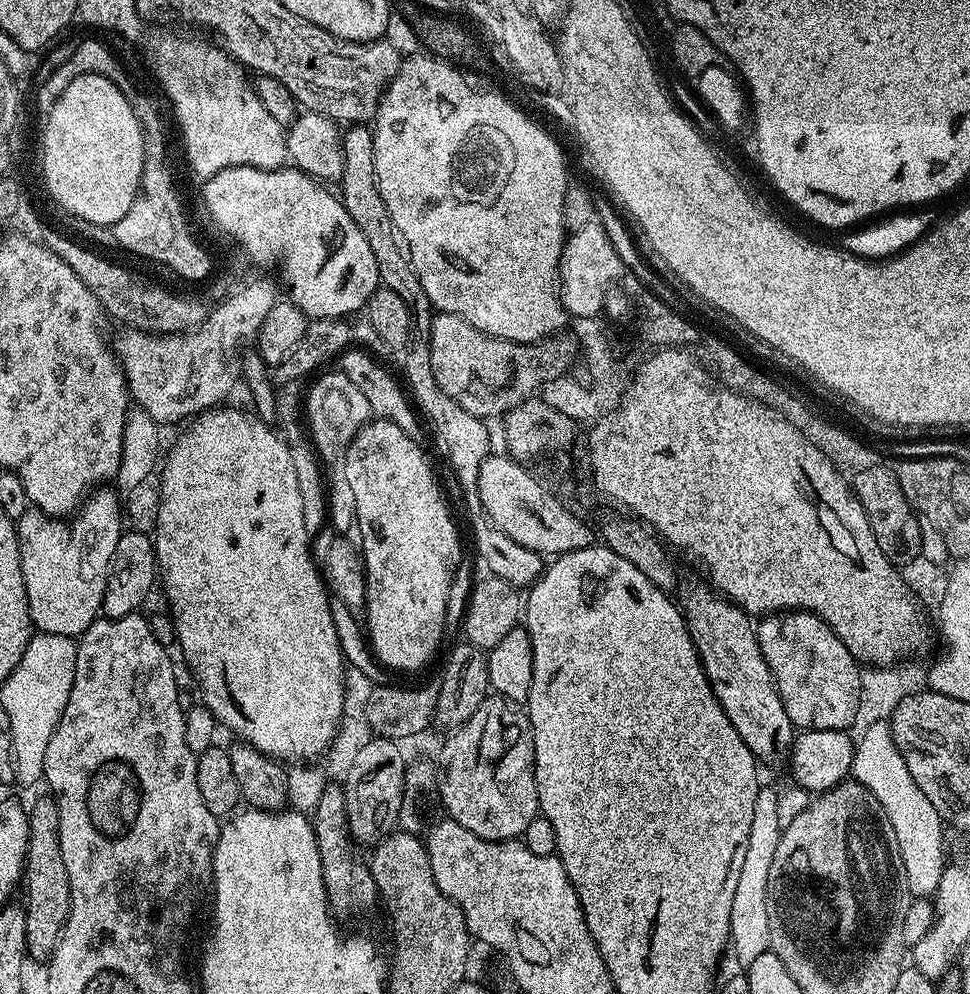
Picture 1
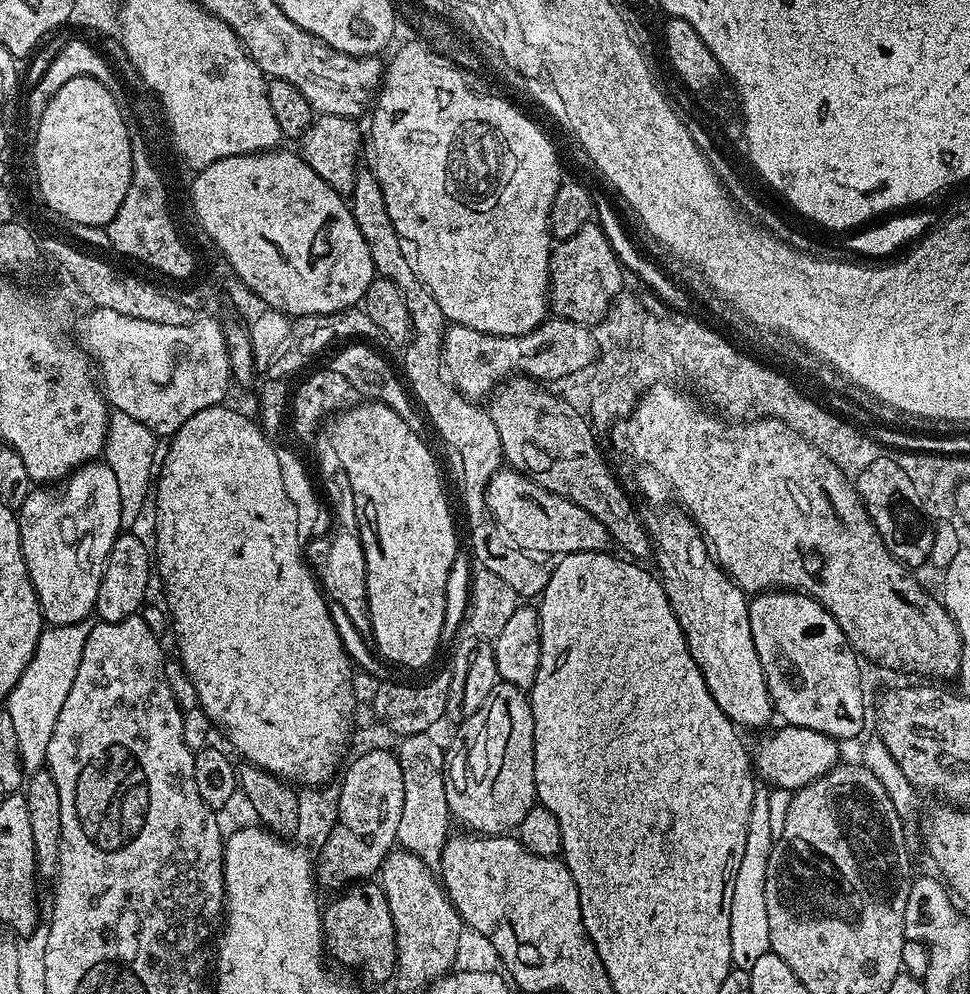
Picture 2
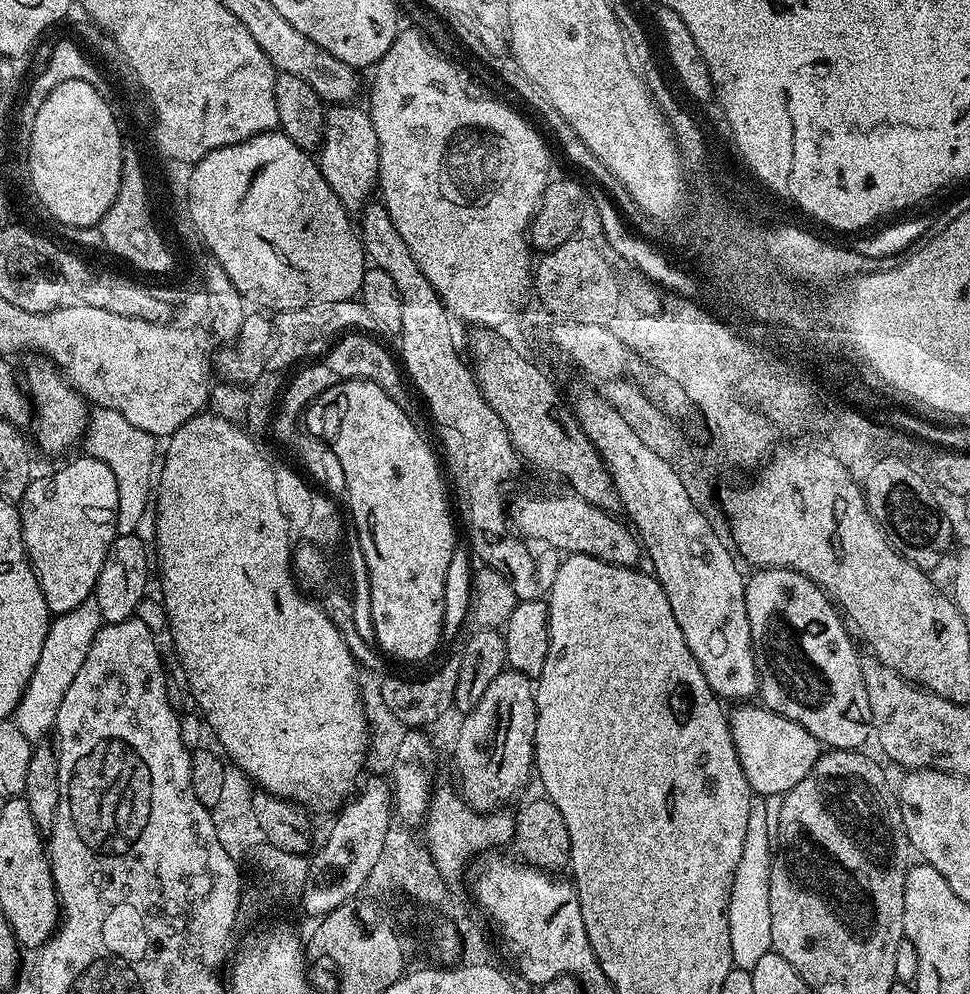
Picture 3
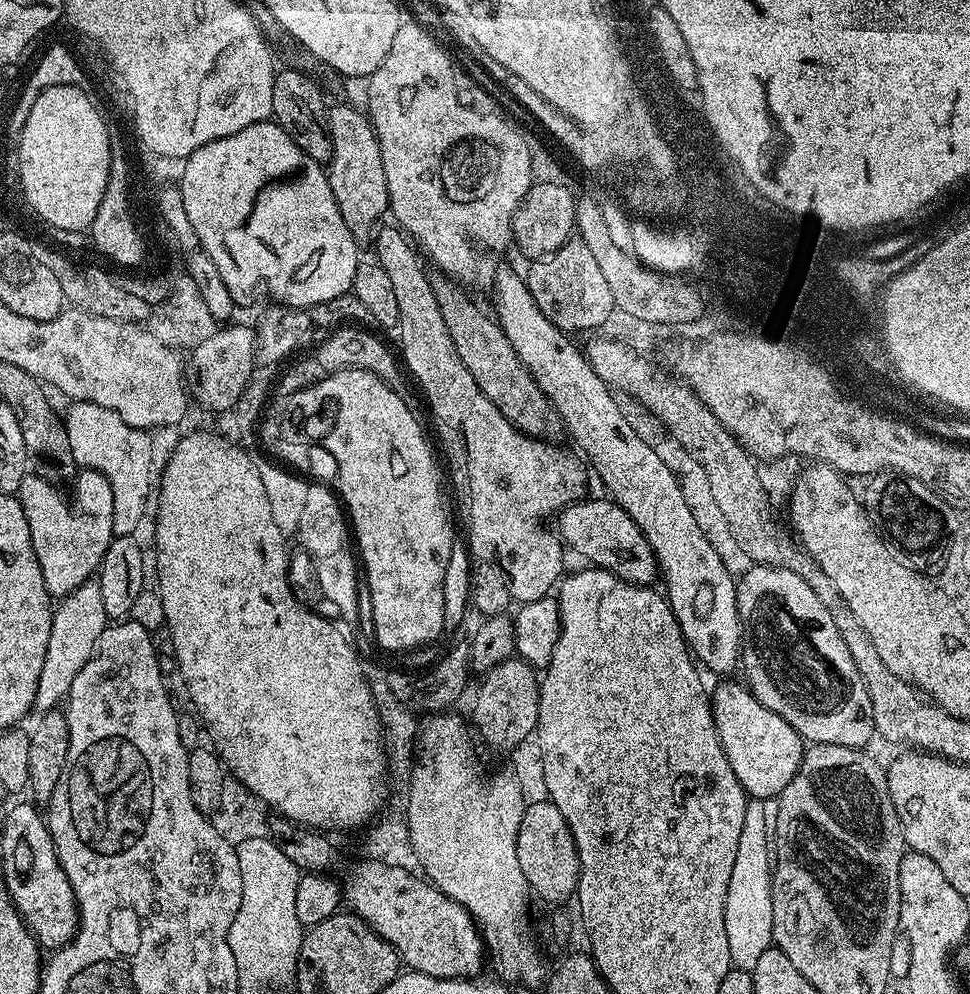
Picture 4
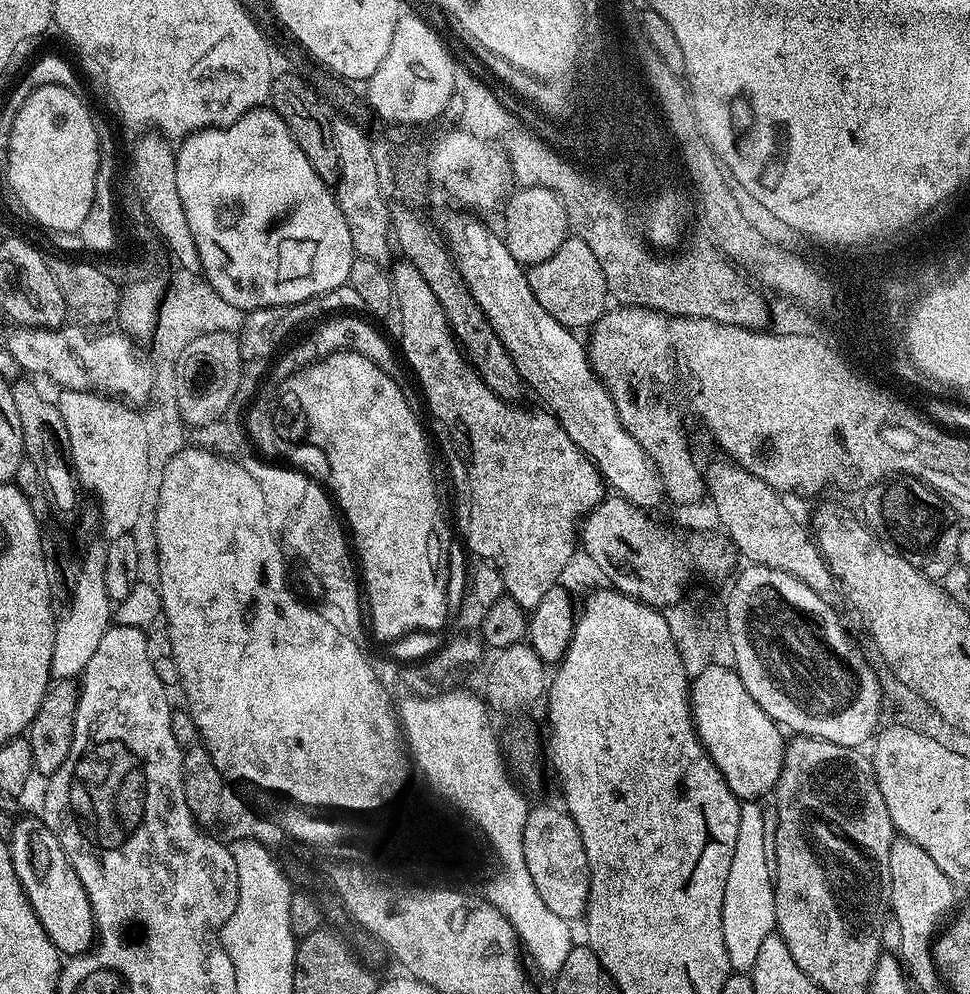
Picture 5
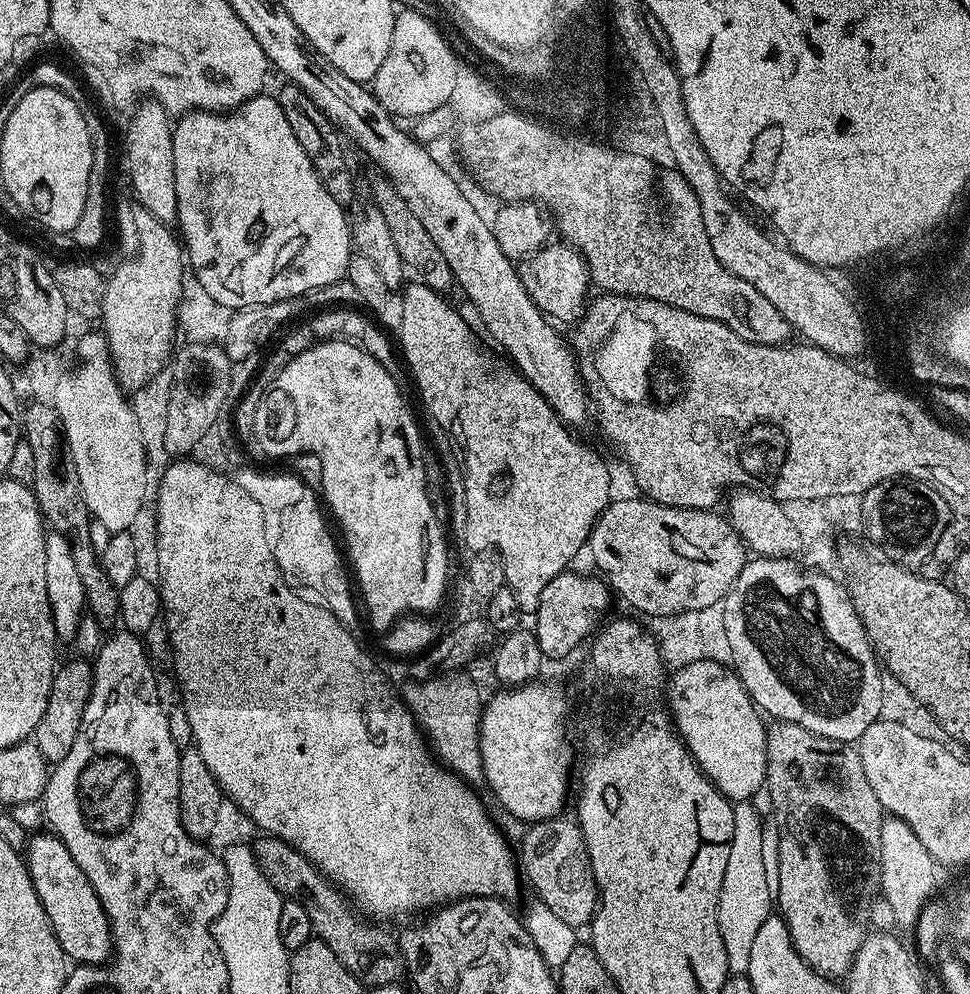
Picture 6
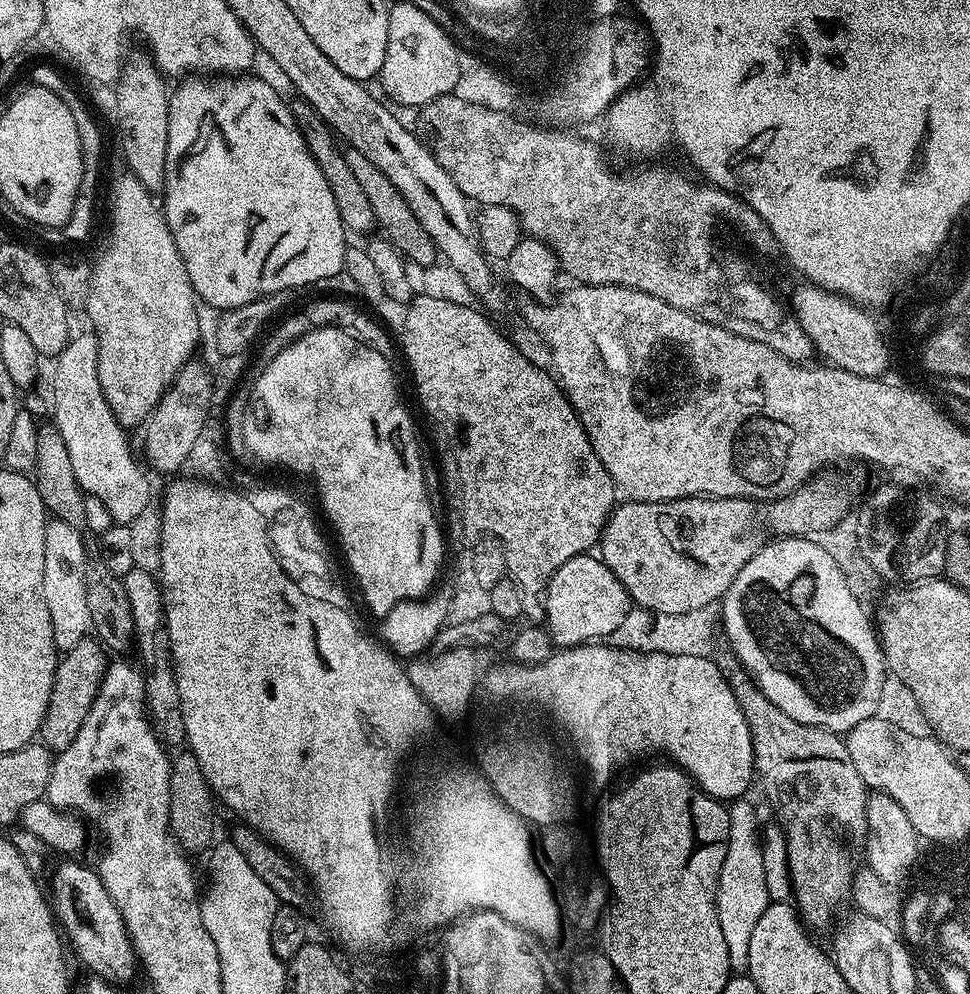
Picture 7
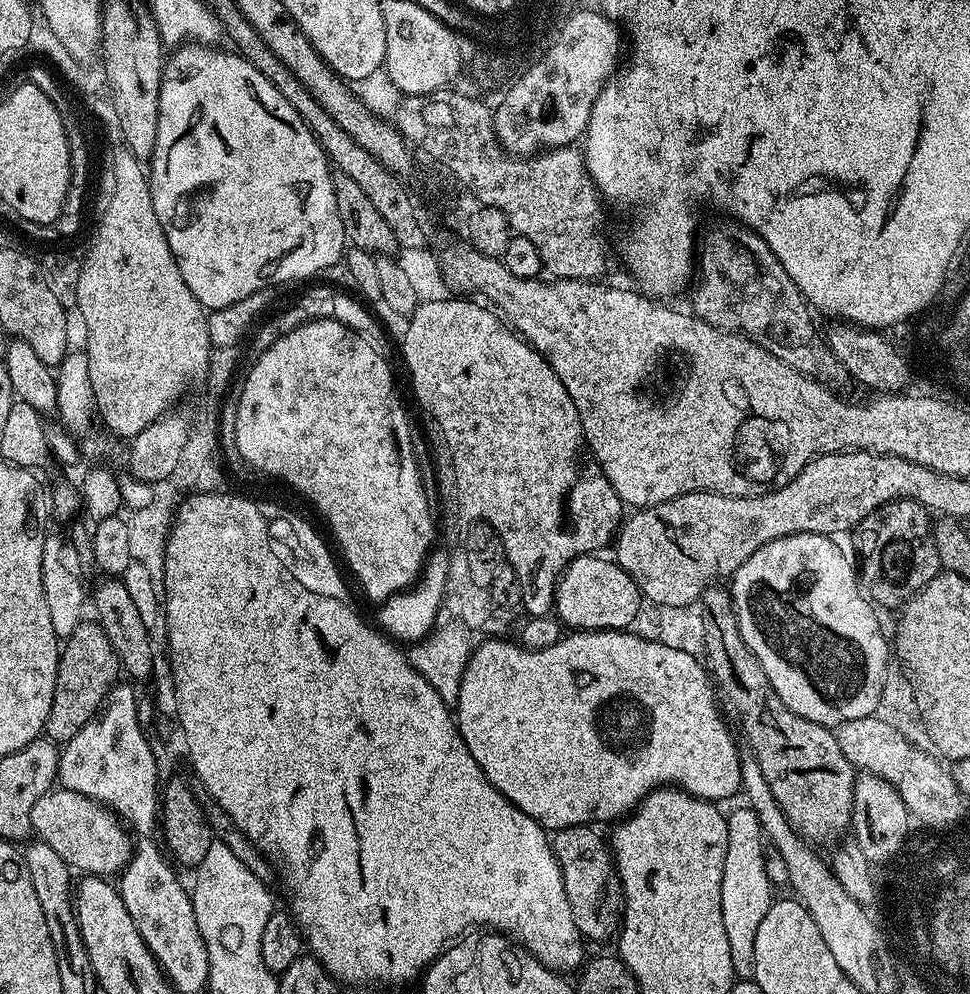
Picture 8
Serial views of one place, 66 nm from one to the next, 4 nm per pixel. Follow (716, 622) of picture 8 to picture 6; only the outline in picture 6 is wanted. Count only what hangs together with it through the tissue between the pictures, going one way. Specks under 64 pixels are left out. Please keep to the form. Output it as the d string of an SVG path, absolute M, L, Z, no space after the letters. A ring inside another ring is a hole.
M773 723L768 728L768 779L766 793L772 799L772 808L776 811L776 828L780 831L780 841L776 844L776 860L774 864L774 900L778 905L779 915L784 917L784 926L790 930L793 949L806 961L810 968L825 978L847 977L856 951L870 932L870 909L880 883L880 838L882 822L885 818L884 807L878 802L870 781L866 778L866 770L862 770L862 758L851 743L842 740L831 740L825 736L814 734L797 724Z

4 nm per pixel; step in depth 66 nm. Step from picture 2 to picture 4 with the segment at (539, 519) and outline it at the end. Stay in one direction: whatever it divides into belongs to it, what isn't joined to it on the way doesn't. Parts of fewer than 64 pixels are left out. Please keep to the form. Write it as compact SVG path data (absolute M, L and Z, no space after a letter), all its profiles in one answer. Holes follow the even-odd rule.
M611 498L588 499L570 504L559 513L558 535L561 541L571 551L573 548L589 565L604 568L631 584L651 585L652 579L658 576L656 556L650 550L650 542L646 542L642 530L638 530L634 518L630 518L630 514L626 514L626 510L622 510L622 506Z

